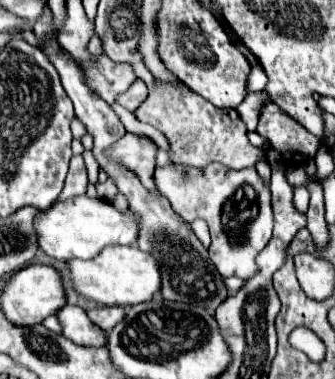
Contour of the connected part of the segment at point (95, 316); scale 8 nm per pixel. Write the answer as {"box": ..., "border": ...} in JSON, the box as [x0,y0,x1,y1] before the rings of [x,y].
{"box":[88,306,124,330],"border":[[[114,306],[94,308],[94,310],[88,310],[88,318],[102,330],[112,330],[124,318],[124,308],[114,308]]]}

